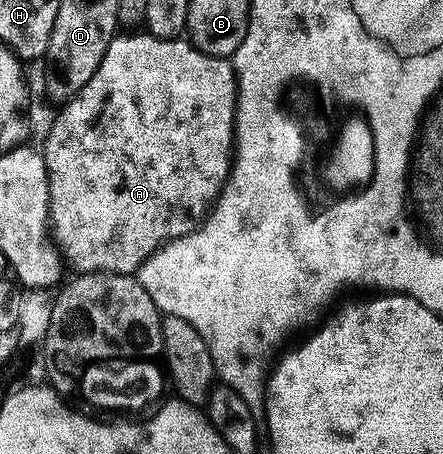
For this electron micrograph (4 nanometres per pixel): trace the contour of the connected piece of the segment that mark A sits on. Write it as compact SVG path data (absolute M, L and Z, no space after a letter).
M131 31L128 37L111 38L105 55L99 61L97 71L62 106L55 117L47 138L41 144L41 152L47 168L49 197L47 220L49 233L68 266L76 265L79 273L134 274L151 253L168 239L190 233L206 218L229 172L233 157L233 128L235 126L235 67L226 57L214 57L202 53L187 39L153 37L146 31Z

